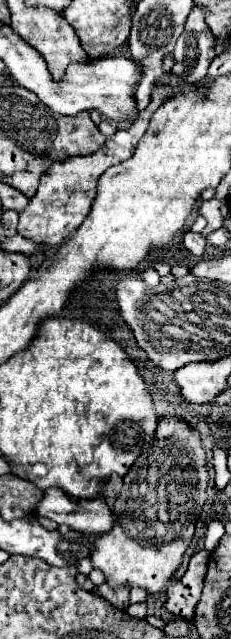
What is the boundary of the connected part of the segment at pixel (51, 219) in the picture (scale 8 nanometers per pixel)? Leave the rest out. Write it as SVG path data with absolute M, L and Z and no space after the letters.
M146 115L136 121L130 129L120 129L116 131L114 137L108 137L104 147L98 149L92 155L84 157L68 157L68 161L56 161L40 179L36 195L30 199L30 205L20 213L20 223L18 223L18 233L26 239L46 243L46 245L60 245L66 241L86 219L88 209L91 209L92 199L96 197L96 187L100 173L104 173L108 167L122 163L132 157L140 137L148 129Z

